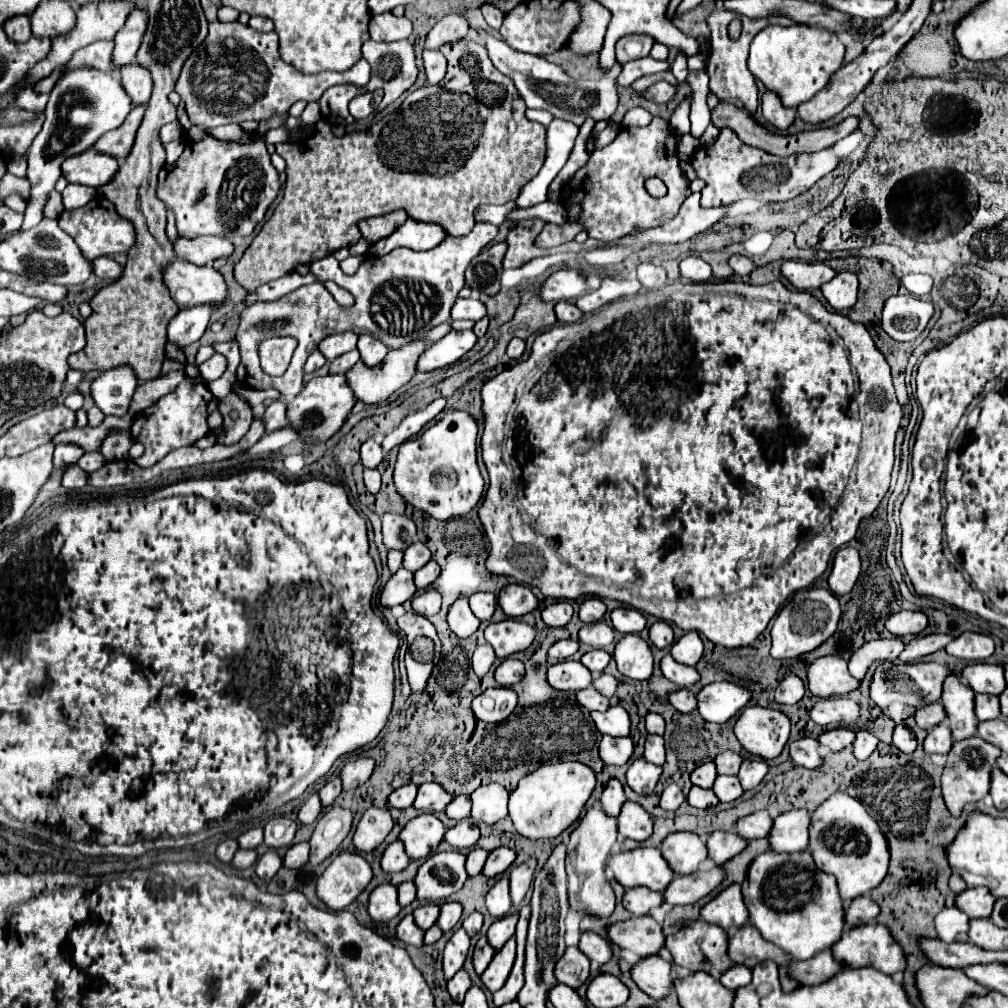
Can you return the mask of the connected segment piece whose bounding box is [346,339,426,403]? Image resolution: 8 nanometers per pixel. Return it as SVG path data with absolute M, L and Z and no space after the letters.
M416 339L416 341L410 341L406 343L404 347L400 349L390 349L386 359L374 367L368 367L366 363L358 361L356 365L352 365L352 369L348 369L346 377L348 377L348 383L354 391L354 395L364 401L364 403L380 403L380 401L386 401L394 391L398 391L400 387L404 387L416 373L416 363L418 363L418 357L424 353L426 349L426 343Z

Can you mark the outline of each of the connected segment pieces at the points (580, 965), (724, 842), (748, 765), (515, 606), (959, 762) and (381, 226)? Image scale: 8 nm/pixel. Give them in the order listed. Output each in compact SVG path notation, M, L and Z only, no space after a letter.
M568 947L564 957L556 965L556 977L560 977L560 983L578 989L584 985L584 981L590 977L590 961L580 949Z
M714 831L708 839L708 857L716 865L724 865L738 853L742 853L748 847L748 841L742 839L736 833L726 833L726 831Z
M744 759L742 767L740 767L740 773L738 773L738 779L740 779L742 787L746 791L750 791L750 789L754 789L754 787L758 787L762 783L762 779L764 779L766 773L768 773L766 761L762 761L762 759L760 761Z
M508 585L498 599L500 607L508 617L522 617L534 613L538 609L538 599L530 587L524 585Z
M970 737L970 741L958 741L954 743L952 751L948 753L948 763L942 773L942 793L944 801L954 817L960 817L962 809L966 803L976 803L984 799L990 791L990 777L992 777L992 767L996 765L996 759L1002 755L1000 749L994 745L986 743L980 737Z
M392 211L388 215L380 215L380 217L368 217L364 221L360 221L360 233L362 237L374 245L376 241L392 235L402 223L406 223L408 215L404 211Z

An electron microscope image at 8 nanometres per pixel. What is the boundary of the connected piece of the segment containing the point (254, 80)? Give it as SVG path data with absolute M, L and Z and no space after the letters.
M212 21L206 41L186 59L176 81L176 93L182 97L190 121L200 129L208 129L248 119L268 119L272 115L286 113L298 99L318 101L332 85L368 85L368 81L370 63L366 59L360 59L352 69L336 73L334 77L330 71L306 75L280 59L278 35L274 31L262 33L250 25L242 25L240 21Z

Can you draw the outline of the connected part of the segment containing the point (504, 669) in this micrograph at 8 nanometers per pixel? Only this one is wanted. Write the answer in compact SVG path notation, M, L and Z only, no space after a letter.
M504 659L496 667L496 683L500 687L510 687L524 677L524 663L518 659Z

